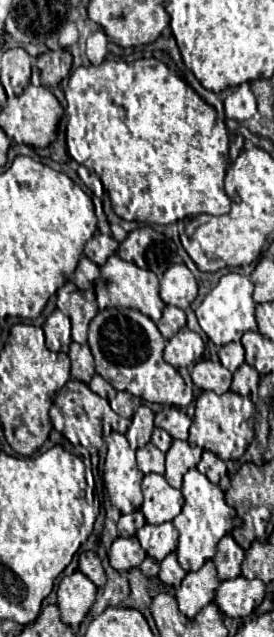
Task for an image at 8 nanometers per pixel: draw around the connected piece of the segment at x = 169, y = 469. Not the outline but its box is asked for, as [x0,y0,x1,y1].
[164,440,203,488]

